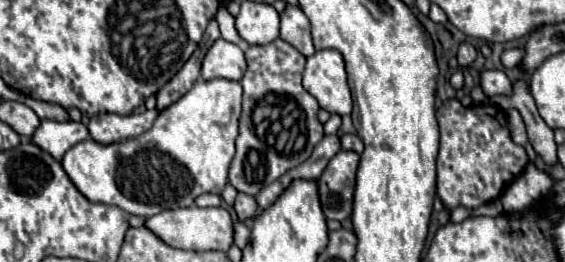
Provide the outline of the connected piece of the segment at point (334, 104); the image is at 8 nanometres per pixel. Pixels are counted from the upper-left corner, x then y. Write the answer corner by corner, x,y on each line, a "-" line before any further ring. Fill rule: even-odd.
319,50
307,58
303,88
315,96
327,112
345,116
353,110
345,62
337,50

